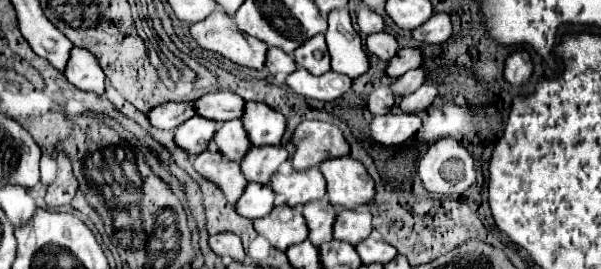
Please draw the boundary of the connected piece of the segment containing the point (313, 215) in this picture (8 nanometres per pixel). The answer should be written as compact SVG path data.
M323 198L307 202L303 206L303 216L305 216L307 228L309 228L307 240L313 246L321 246L323 242L331 242L333 240L331 226L333 226L335 214L337 214L337 210Z

